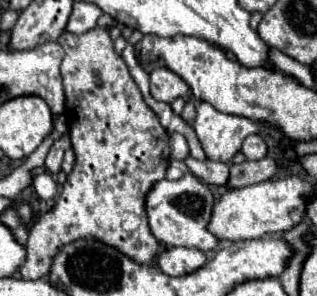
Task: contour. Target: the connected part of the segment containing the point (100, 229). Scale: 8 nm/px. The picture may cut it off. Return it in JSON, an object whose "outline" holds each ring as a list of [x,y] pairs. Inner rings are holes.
{"outline":[[[95,27],[83,35],[65,31],[57,43],[65,49],[61,75],[75,167],[67,175],[55,207],[33,225],[27,241],[27,259],[19,273],[23,279],[47,277],[57,247],[81,237],[101,239],[137,259],[137,263],[149,263],[161,245],[149,231],[143,203],[149,187],[165,177],[171,157],[169,135],[145,105],[125,61],[113,49],[107,29]]]}

